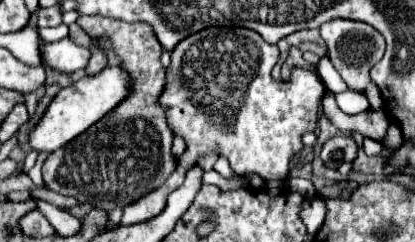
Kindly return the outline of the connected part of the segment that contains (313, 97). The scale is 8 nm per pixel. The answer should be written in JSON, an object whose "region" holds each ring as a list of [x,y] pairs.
{"region":[[[204,28],[174,48],[172,66],[166,70],[166,88],[160,96],[160,104],[166,110],[168,124],[174,134],[186,140],[186,152],[178,158],[178,168],[164,186],[124,208],[122,224],[140,224],[156,218],[166,208],[168,194],[182,186],[186,172],[198,162],[200,156],[206,154],[224,154],[236,174],[258,174],[266,182],[284,182],[288,178],[292,158],[304,148],[302,136],[316,130],[318,102],[324,96],[324,86],[318,76],[308,70],[294,70],[290,82],[276,82],[270,72],[278,62],[278,56],[278,46],[264,42],[258,32],[248,28]]]}

